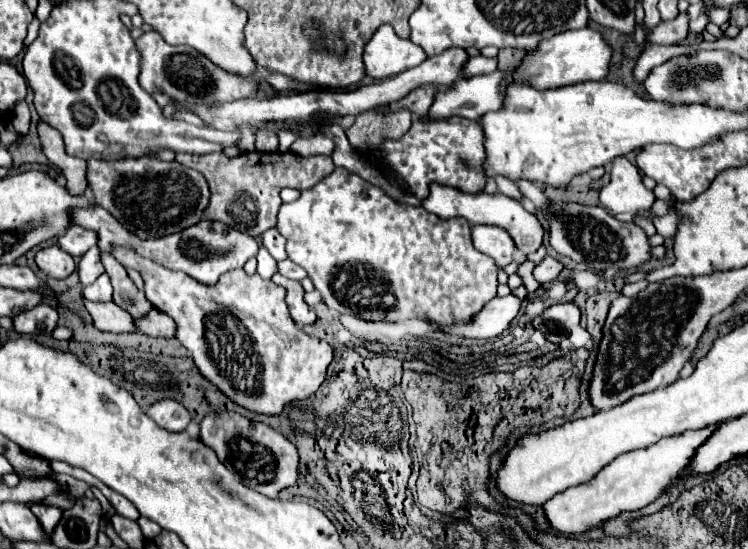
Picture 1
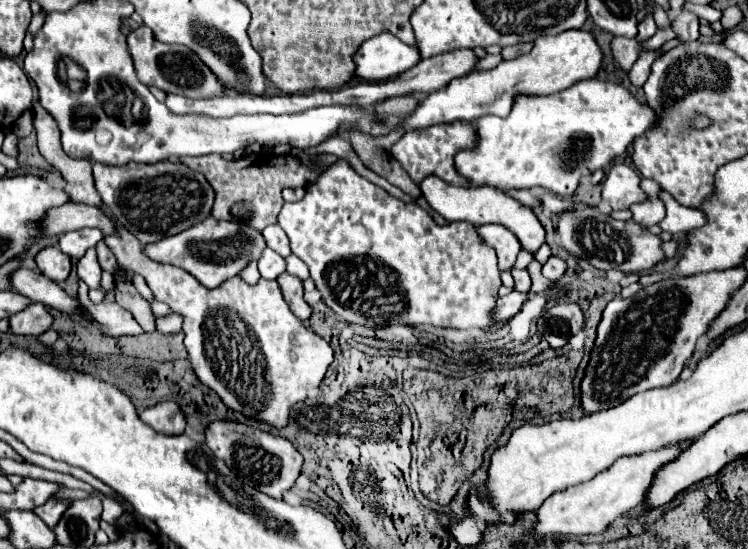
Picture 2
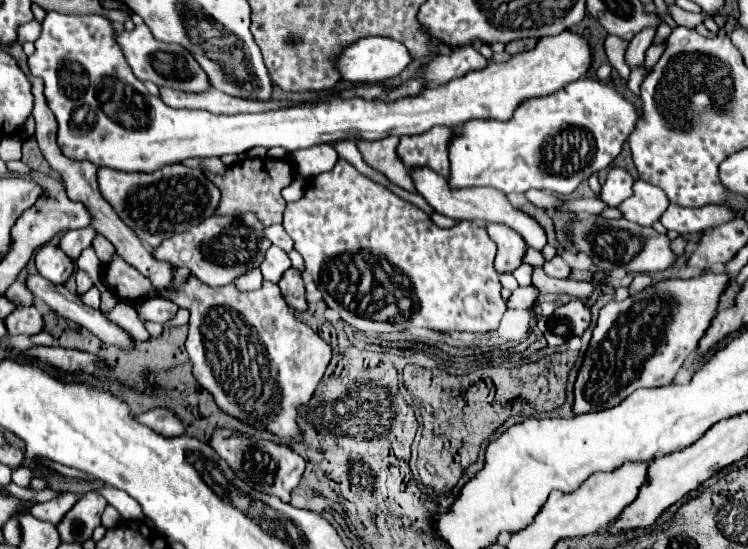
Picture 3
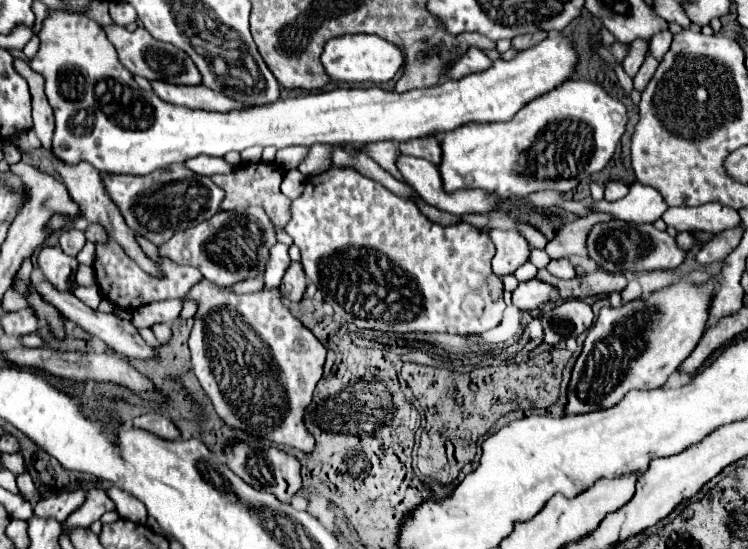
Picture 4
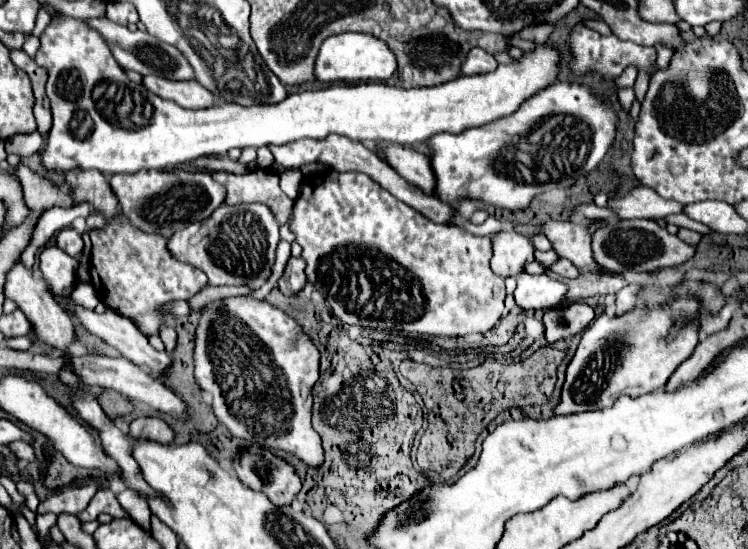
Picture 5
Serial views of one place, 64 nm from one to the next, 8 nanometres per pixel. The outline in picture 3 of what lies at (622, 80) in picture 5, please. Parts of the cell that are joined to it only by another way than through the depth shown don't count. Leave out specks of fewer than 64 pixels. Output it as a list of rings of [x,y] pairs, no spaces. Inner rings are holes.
[[[644,28],[640,34],[634,36],[634,40],[630,42],[628,50],[626,50],[626,60],[630,64],[630,68],[636,68],[644,62],[644,54],[648,50],[648,46],[652,44],[654,40],[654,34],[656,34],[656,28]]]

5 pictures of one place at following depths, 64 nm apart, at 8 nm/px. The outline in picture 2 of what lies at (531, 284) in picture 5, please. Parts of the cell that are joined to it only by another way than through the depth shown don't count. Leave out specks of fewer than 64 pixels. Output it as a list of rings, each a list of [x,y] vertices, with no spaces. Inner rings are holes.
[[[510,292],[508,296],[504,296],[504,298],[498,298],[496,300],[496,306],[494,306],[494,318],[496,318],[496,322],[498,324],[502,324],[502,322],[506,322],[508,318],[512,318],[514,314],[518,314],[520,312],[520,308],[522,308],[522,304],[526,302],[526,294],[524,292]]]

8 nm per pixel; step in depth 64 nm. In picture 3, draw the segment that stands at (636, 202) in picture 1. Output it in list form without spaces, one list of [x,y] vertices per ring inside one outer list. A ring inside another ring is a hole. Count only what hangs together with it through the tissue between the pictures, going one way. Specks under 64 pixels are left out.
[[[612,168],[604,186],[602,186],[600,198],[610,208],[618,208],[626,198],[630,198],[634,194],[632,184],[634,184],[634,178],[624,168]]]

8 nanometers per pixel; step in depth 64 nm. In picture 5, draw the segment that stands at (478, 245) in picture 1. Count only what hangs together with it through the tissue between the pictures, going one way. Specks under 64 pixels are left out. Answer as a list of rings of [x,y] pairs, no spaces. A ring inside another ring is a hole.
[[[502,230],[494,234],[492,244],[494,244],[492,272],[502,278],[520,274],[522,268],[534,260],[532,242],[514,230]]]

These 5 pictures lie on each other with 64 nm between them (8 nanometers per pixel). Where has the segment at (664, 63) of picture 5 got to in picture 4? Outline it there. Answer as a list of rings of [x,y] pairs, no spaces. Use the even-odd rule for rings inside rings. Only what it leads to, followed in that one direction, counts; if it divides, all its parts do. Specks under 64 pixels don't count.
[[[662,31],[654,35],[649,43],[649,51],[660,62],[669,50],[673,35],[670,31]]]

